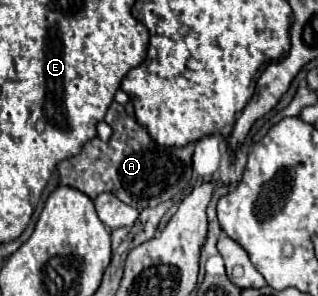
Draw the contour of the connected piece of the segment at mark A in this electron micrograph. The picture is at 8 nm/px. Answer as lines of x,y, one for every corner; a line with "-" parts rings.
112,102
106,118
104,118
114,134
108,142
102,142
100,138
92,138
86,142
80,154
62,160
58,164
58,174
60,174
60,184
72,186
90,198
96,198
102,192
112,192
116,194
122,202
144,210
144,208
154,208
178,194
192,178
192,152
194,144
186,144
182,148
168,148
168,146
158,146
150,138
144,126
136,122
134,116
126,112
126,108
118,102

